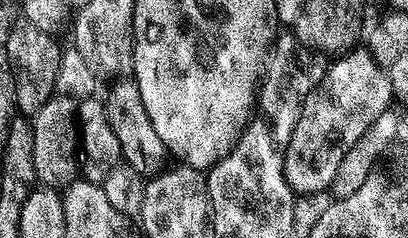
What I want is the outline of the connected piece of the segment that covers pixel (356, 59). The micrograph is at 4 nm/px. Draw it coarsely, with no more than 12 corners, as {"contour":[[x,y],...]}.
{"contour":[[367,51],[337,56],[284,147],[293,194],[325,192],[392,96]]}

